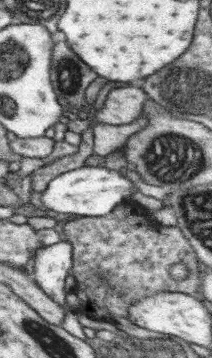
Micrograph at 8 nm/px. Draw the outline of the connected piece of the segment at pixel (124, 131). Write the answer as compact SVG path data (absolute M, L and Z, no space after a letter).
M145 114L142 118L137 118L130 124L120 126L96 123L92 128L93 154L105 157L116 148L122 147L126 140L134 133L137 133L145 124Z

